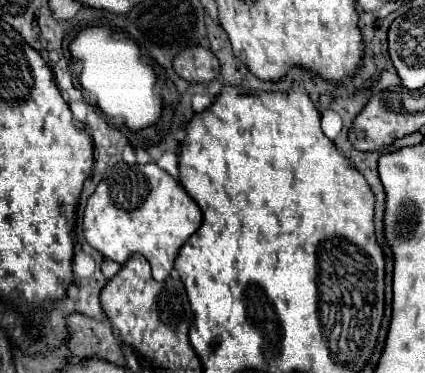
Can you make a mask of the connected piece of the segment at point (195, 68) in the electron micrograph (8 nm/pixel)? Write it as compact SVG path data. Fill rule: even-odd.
M198 45L184 49L174 59L174 71L190 83L210 83L220 75L220 63L210 49Z

